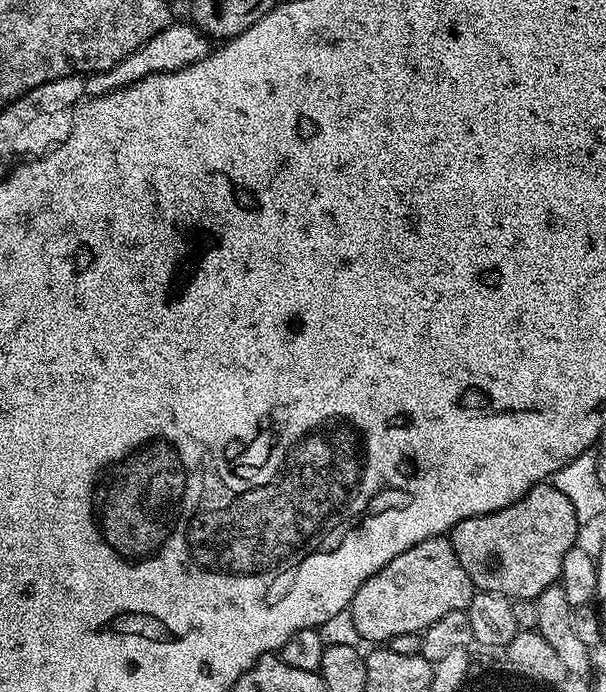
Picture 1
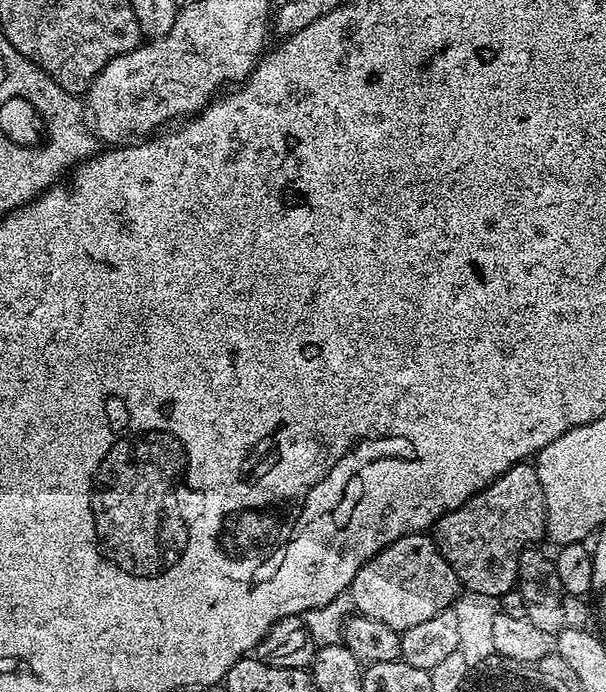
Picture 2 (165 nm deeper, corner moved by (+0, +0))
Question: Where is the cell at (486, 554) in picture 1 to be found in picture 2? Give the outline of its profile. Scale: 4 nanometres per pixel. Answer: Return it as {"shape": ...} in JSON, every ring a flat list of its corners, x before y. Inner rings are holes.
{"shape":[[531,463,516,464,490,486,486,486,478,494,471,496,466,503,454,511,447,512,434,525,434,539,438,550,450,562,454,574,460,579,467,591,478,594,505,596,513,591,518,584,518,558,522,550,536,546,546,536,546,517,544,515,544,495,542,482,538,482,538,474]]}

